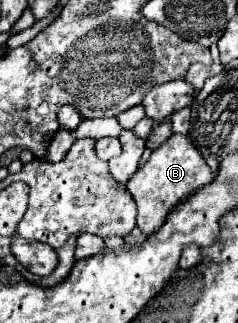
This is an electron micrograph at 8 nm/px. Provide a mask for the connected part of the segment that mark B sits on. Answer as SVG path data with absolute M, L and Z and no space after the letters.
M173 133L159 149L151 153L149 161L127 181L127 191L137 203L137 227L145 235L155 233L163 225L173 205L177 205L183 197L193 193L195 189L211 183L213 177L215 177L213 171L209 169L209 165L205 165L205 159L187 139L187 135Z

